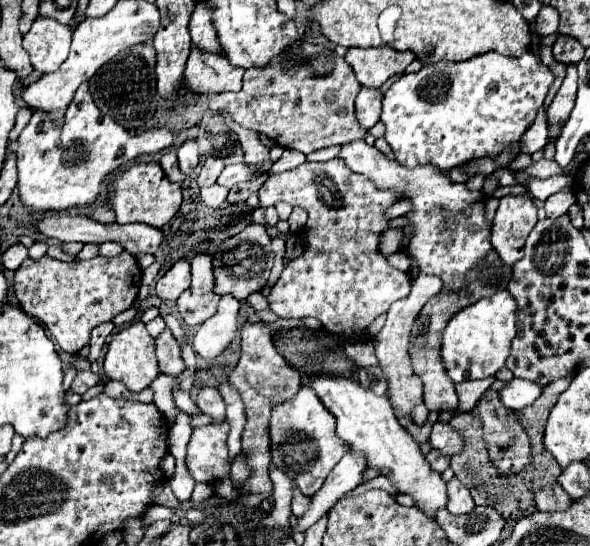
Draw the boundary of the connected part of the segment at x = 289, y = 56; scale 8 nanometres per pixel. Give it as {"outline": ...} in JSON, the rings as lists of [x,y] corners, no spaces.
{"outline":[[[290,48],[264,68],[248,68],[244,72],[242,90],[210,96],[208,108],[226,112],[236,124],[268,136],[282,148],[310,154],[320,148],[364,138],[366,132],[354,114],[358,92],[360,84],[344,58],[326,52],[326,56],[296,60],[296,52]]]}

